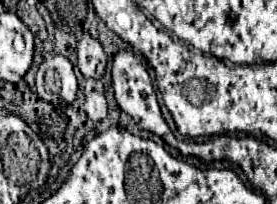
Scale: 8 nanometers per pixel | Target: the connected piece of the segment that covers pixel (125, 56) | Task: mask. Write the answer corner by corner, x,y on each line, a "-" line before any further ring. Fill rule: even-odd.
130,50
116,52
116,56
112,60
112,86
114,86
114,98
116,98
118,106
120,106
120,110
124,110
128,116
132,116
134,122
142,130
148,130
148,132
160,136
166,144
178,148
178,140
170,132
168,124
162,122
164,118
162,118
160,106
158,106
158,100
156,100
156,92
154,92
154,86
152,86
152,78
150,78
148,70
144,68
144,64
136,58
134,52
130,52

